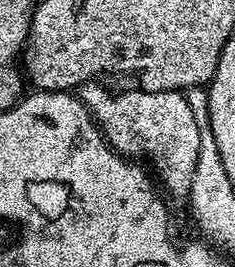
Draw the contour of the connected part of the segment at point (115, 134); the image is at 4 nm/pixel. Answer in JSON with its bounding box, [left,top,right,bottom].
[80,80,200,199]

